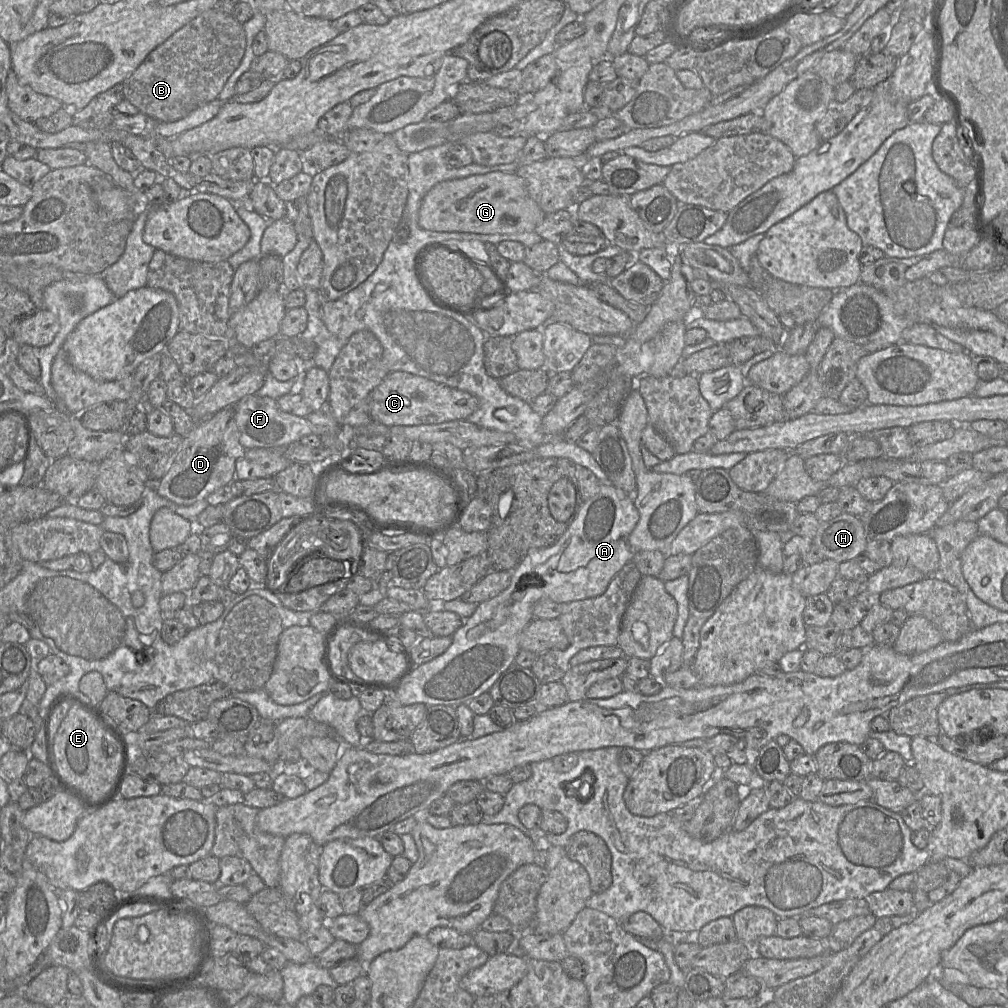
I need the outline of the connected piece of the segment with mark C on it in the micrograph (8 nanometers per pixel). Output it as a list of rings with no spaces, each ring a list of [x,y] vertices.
[[[404,371],[389,372],[368,396],[372,421],[386,426],[466,420],[479,406],[473,394]]]

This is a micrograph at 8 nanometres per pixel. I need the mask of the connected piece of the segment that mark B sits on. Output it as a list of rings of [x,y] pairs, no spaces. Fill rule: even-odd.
[[[217,8],[207,10],[194,18],[192,21],[184,25],[181,29],[172,34],[165,42],[152,50],[138,68],[123,82],[123,95],[131,104],[139,109],[139,111],[157,122],[175,122],[186,117],[196,108],[219,98],[224,85],[240,65],[246,50],[246,34],[243,25],[238,22],[233,15],[226,14]]]

